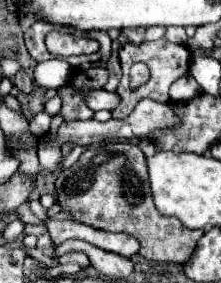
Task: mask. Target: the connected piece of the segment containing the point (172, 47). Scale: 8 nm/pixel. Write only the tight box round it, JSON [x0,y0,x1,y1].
[115,38,191,119]

